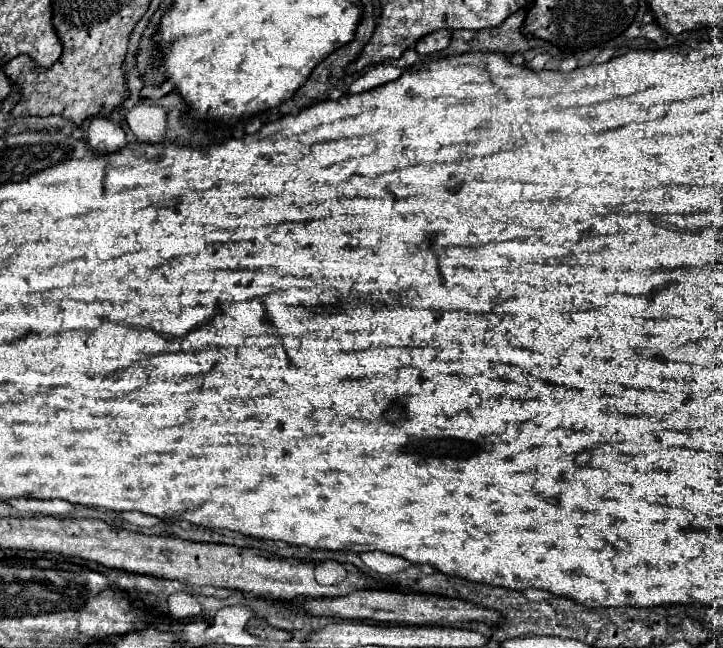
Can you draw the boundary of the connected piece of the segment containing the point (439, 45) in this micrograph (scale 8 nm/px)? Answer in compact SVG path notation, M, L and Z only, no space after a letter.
M437 30L437 32L431 32L431 34L423 36L417 42L415 50L419 54L433 54L433 52L445 50L449 46L449 42L451 42L451 32L449 30Z

